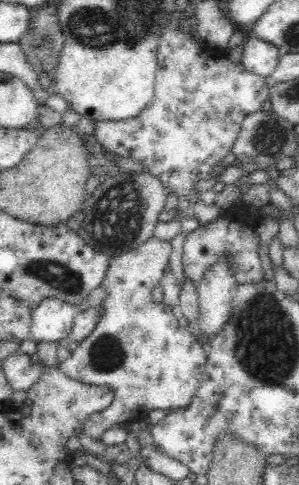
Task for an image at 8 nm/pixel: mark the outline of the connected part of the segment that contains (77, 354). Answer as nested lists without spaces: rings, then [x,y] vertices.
[[[152,234],[140,245],[109,257],[104,277],[99,283],[105,295],[99,305],[102,315],[94,329],[78,342],[70,357],[58,364],[59,370],[70,379],[84,384],[106,385],[113,392],[110,405],[102,411],[92,413],[82,426],[83,432],[98,443],[102,443],[102,433],[106,433],[115,424],[146,420],[148,412],[153,409],[169,411],[186,407],[193,400],[194,393],[202,381],[207,350],[197,346],[187,328],[178,325],[170,306],[158,303],[152,296],[152,291],[159,285],[163,269],[168,264],[170,251],[170,241],[162,240]]]

